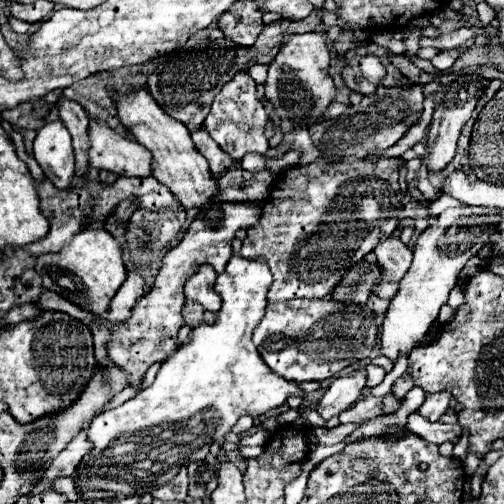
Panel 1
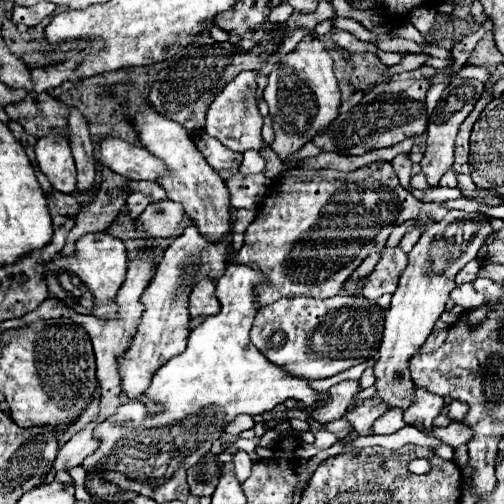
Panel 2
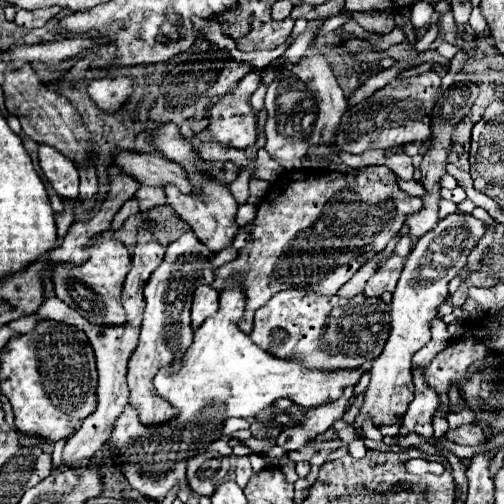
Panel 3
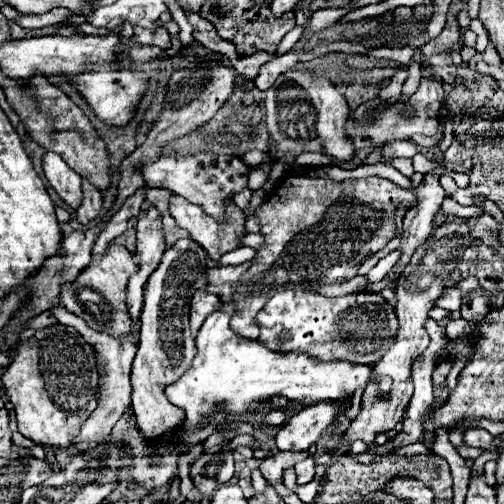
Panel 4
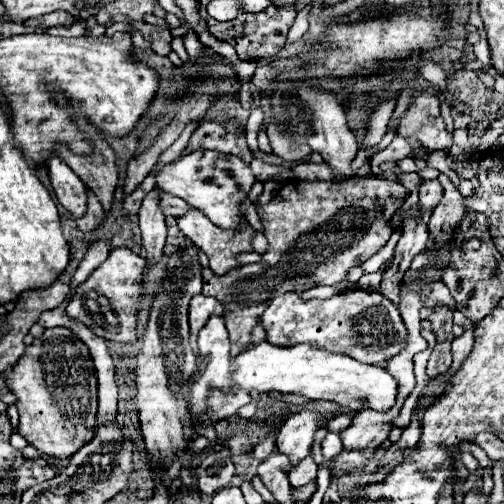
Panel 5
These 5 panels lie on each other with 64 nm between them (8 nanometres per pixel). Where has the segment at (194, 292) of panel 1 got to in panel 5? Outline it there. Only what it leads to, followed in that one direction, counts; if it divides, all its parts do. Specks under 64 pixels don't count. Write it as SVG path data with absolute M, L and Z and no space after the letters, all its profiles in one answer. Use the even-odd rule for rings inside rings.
M196 294L192 296L190 302L190 344L194 348L194 352L198 354L198 346L196 346L196 336L200 332L200 328L206 324L206 320L212 314L224 314L224 306L212 298L212 296L204 296L204 294Z

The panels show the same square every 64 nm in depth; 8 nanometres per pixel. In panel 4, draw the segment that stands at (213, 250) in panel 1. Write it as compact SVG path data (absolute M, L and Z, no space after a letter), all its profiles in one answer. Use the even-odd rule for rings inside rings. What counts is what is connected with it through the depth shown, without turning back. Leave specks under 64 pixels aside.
M190 236L180 238L162 256L160 266L148 278L144 288L144 308L142 308L142 328L140 328L140 350L134 358L130 382L132 382L132 410L136 424L146 438L158 438L174 430L184 422L184 410L176 408L164 396L164 384L180 378L192 356L196 354L194 340L188 328L188 312L192 294L198 286L208 286L206 280L206 258L204 248Z

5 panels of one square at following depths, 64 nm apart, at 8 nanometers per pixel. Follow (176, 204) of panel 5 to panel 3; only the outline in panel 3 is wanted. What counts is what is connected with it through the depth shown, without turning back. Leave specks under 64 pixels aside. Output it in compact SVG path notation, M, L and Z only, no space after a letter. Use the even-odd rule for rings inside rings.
M142 186L136 196L134 196L140 204L140 212L138 214L144 214L148 208L152 206L158 206L158 204L166 204L166 196L164 196L164 190L162 188L146 188Z

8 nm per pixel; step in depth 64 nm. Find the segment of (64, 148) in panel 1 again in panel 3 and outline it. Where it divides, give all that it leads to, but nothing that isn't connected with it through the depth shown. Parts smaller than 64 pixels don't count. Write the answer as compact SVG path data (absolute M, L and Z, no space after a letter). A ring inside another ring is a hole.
M48 144L38 146L40 168L58 196L74 200L78 196L78 170L74 162Z

